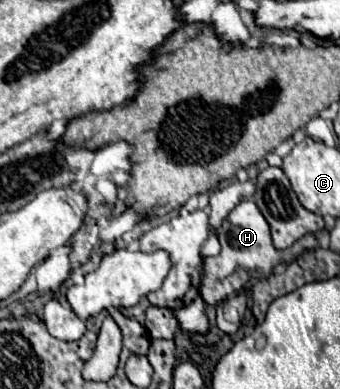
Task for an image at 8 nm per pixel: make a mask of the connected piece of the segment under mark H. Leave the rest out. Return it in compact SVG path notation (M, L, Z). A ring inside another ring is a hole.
M243 201L239 203L223 221L223 225L217 231L219 241L221 241L221 253L217 257L209 257L205 259L205 277L203 283L199 287L201 297L205 299L207 305L215 307L217 303L221 303L231 291L233 291L233 283L231 283L231 275L235 275L239 269L247 271L247 273L257 273L259 277L269 277L273 273L273 269L283 261L283 263L291 263L295 261L303 251L315 249L319 243L315 239L315 235L307 235L305 237L305 247L301 241L297 241L297 245L277 251L271 243L271 235L269 235L269 225L263 219L261 211L255 207L253 201Z

